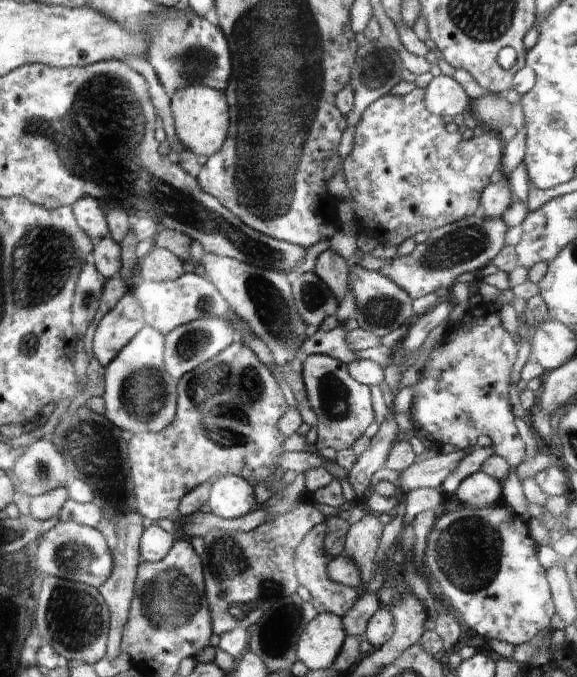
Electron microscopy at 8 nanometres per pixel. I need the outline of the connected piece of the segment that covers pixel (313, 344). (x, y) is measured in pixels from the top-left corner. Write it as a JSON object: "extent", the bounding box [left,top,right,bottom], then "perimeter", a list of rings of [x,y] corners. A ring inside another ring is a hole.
{"extent":[304,326,356,365],"perimeter":[[[336,326],[330,332],[318,329],[318,332],[308,336],[308,342],[304,342],[304,354],[328,354],[347,365],[356,360],[356,351],[346,339],[344,326]]]}

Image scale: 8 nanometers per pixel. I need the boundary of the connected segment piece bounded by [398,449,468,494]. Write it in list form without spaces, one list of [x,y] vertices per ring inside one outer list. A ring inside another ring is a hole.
[[[465,450],[440,454],[424,460],[424,462],[414,462],[410,468],[402,471],[398,478],[398,489],[405,494],[407,491],[415,488],[438,488],[445,477],[454,472],[458,462],[466,458],[468,453]]]

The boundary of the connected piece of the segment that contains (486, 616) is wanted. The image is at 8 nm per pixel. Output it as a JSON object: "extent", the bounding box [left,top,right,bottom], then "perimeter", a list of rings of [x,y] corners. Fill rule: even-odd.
{"extent":[423,504,555,646],"perimeter":[[[460,504],[455,510],[438,512],[427,536],[423,562],[430,576],[440,584],[448,602],[460,612],[465,625],[477,635],[518,646],[548,628],[550,618],[554,616],[555,602],[551,596],[550,582],[546,582],[547,571],[538,564],[536,558],[536,541],[530,536],[526,522],[516,511],[508,510],[506,504],[490,508],[472,508]]]}

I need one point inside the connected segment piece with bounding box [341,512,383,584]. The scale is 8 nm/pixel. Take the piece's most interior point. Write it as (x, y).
(361, 542)

